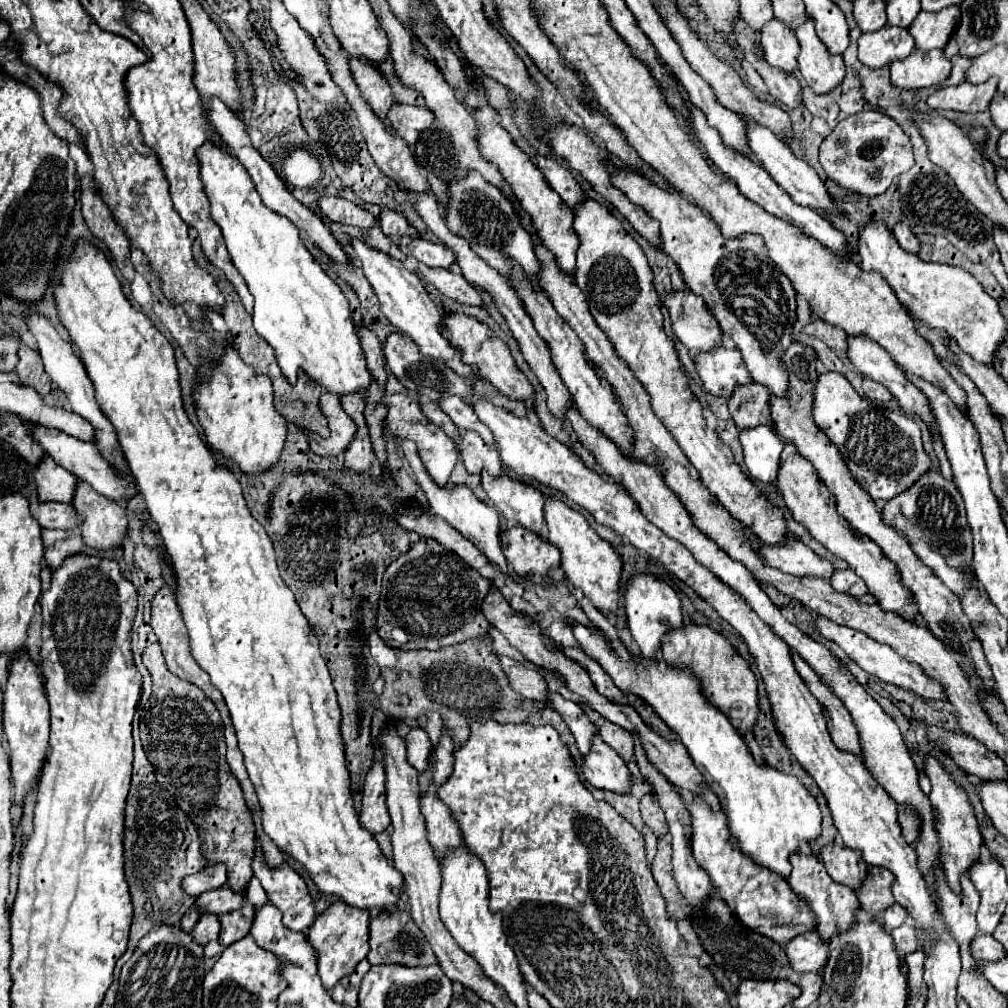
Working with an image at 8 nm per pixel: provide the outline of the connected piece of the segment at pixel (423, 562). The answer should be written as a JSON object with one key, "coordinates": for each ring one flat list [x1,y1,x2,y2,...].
{"coordinates":[[421,537,417,543,411,543,407,553,393,561,383,575,383,591,377,603,377,633,389,647,397,649,439,649,473,637,485,637,489,635,487,629,491,625,481,611,481,603,489,591,491,581,481,577,477,569,467,565,461,557,457,557,457,553,445,549,431,537]]}

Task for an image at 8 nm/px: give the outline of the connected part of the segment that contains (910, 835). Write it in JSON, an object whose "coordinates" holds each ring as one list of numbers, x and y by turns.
{"coordinates":[[899,805,897,809,899,813,899,827,901,827,901,833,903,833,903,839,913,845,917,841,917,833,919,833,919,819,915,817,915,813,911,813,907,807]]}

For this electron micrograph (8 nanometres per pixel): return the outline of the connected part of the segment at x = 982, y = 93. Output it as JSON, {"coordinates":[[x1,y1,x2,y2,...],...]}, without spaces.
{"coordinates":[[991,77,989,81,981,85,961,83,955,87,943,87,937,89,927,99,927,107,933,111,937,109,951,109,951,111,963,111,963,113,981,113,989,107,989,101,993,99,997,91,997,79]]}

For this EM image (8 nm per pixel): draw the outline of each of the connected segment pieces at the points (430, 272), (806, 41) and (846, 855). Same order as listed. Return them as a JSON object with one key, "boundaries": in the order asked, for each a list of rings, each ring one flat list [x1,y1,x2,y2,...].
{"boundaries":[[[419,263,417,273,427,285,435,287,441,295,455,299,461,305,481,305,479,293,471,283,465,281,463,275,455,275,449,269,431,269,423,263]],[[809,17,805,25,795,31,801,53,799,53,799,71,807,85,815,93,831,93,845,79,845,63,841,55,831,55,827,47,815,33,813,19]],[[833,843,821,849,821,859,833,881,849,887,851,891,859,891,863,879,867,877,867,863,861,859,859,851,849,847,837,847]]]}

